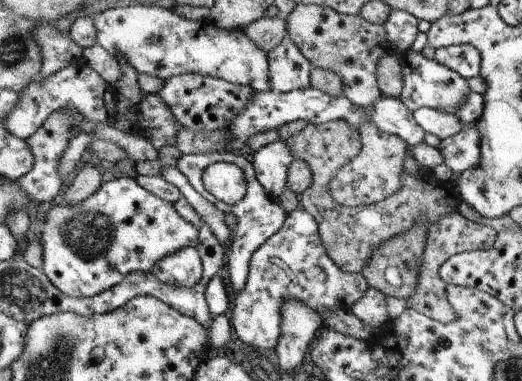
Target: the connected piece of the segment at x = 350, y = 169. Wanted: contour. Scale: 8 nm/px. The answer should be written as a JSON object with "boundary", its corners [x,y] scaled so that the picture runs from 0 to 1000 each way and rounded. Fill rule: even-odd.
{"boundary":[[[711,318],[686,336],[692,354],[692,399],[672,425],[657,433],[632,472],[636,522],[667,549],[736,528],[768,496],[768,454],[774,449],[772,370],[757,354],[730,346]]]}

